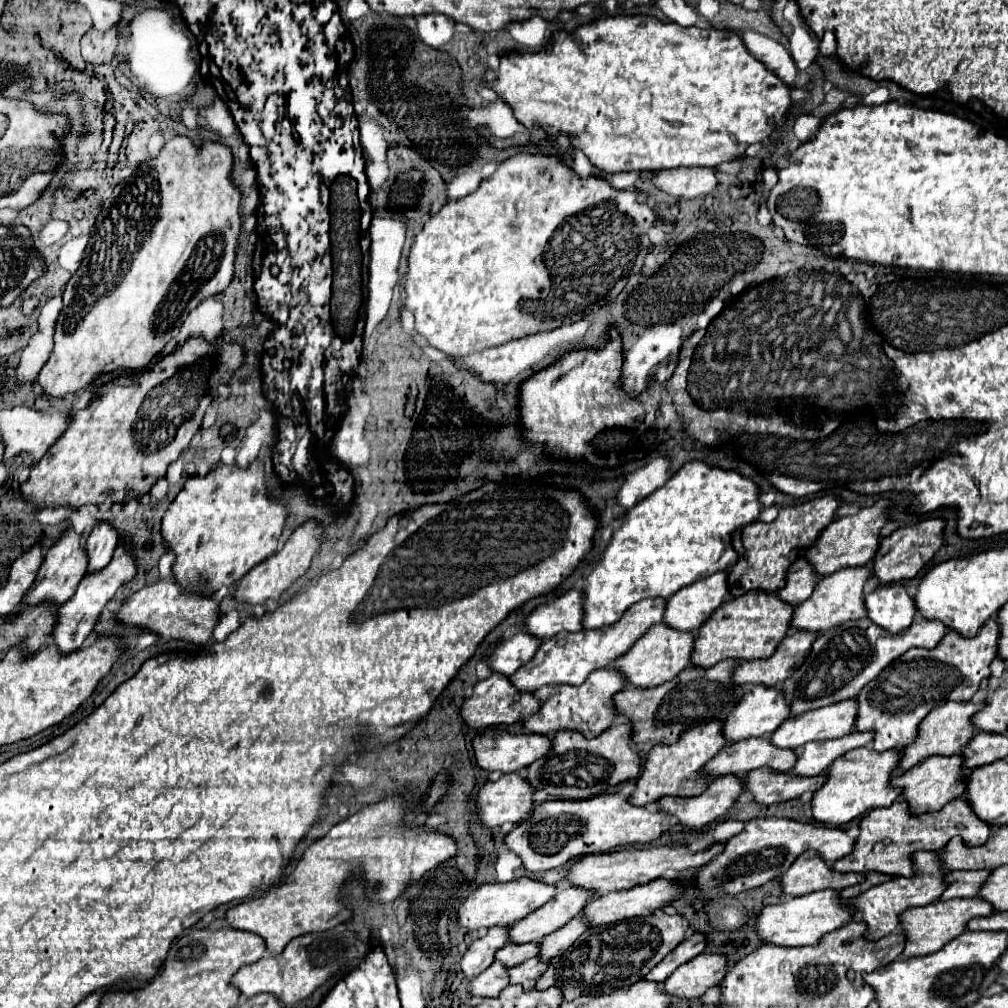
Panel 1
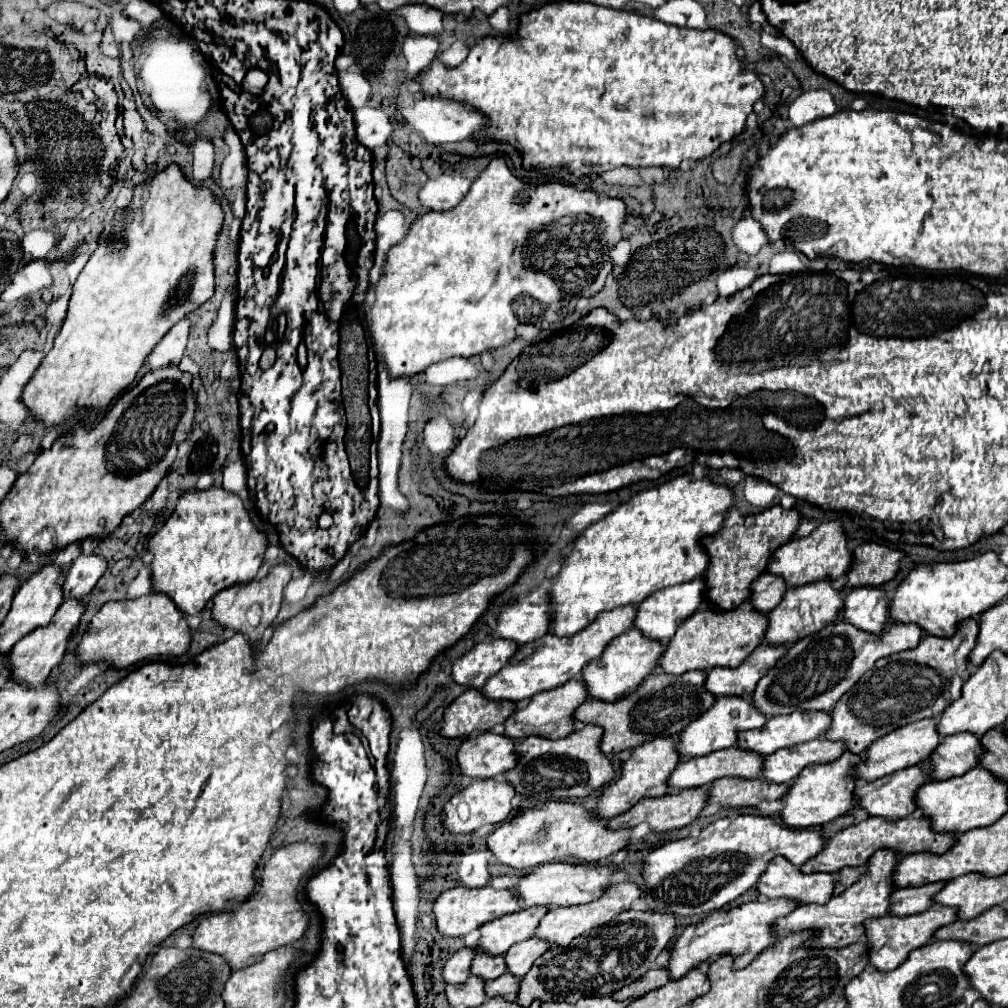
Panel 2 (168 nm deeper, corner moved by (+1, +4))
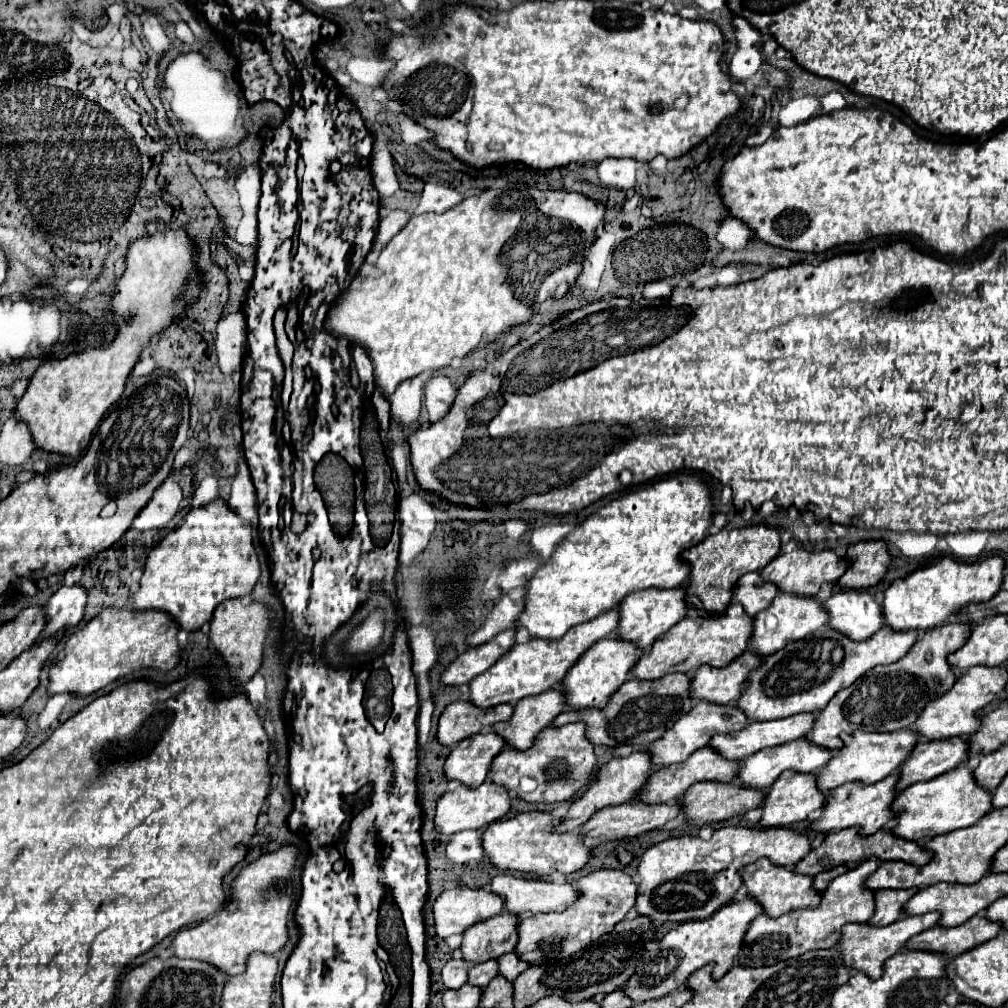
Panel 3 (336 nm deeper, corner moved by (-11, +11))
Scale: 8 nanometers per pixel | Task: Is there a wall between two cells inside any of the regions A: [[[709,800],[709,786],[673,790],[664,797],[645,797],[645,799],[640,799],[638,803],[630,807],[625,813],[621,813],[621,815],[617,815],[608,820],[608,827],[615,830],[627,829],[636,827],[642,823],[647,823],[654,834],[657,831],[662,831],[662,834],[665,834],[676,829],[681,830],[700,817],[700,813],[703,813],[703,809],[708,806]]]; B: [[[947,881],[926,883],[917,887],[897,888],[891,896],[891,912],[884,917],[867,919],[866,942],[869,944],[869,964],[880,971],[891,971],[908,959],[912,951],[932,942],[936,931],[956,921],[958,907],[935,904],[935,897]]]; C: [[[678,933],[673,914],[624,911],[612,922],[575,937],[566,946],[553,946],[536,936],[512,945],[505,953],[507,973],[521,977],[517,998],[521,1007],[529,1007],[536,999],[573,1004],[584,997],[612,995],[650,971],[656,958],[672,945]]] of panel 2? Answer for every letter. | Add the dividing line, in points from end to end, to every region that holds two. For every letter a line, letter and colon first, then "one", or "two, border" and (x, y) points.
A: one
B: two, border (934, 904), (925, 910), (911, 914), (890, 914)
C: two, border (552, 945), (535, 961), (521, 977)

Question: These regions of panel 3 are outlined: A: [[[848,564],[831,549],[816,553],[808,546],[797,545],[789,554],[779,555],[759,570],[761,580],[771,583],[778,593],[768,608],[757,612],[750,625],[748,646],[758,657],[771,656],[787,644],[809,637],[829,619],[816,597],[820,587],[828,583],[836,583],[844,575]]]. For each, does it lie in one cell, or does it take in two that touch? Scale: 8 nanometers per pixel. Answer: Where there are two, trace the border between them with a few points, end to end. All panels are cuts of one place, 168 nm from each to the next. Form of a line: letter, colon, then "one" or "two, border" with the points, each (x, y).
A: two, border (778, 592), (797, 595), (815, 597)

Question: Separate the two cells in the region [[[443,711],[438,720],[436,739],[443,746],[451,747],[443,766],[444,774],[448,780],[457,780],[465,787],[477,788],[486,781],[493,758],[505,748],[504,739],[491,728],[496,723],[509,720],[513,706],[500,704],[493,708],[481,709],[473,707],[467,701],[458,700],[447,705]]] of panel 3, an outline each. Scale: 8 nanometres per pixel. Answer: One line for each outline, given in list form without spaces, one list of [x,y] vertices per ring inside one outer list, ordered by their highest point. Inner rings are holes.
[[[458,700],[444,708],[436,731],[436,739],[443,746],[453,747],[481,730],[491,729],[496,723],[509,720],[513,713],[511,704],[493,708],[473,707],[467,701]]]
[[[492,729],[481,730],[451,747],[443,766],[444,774],[448,780],[477,788],[486,781],[489,765],[503,748],[505,743],[501,736]]]

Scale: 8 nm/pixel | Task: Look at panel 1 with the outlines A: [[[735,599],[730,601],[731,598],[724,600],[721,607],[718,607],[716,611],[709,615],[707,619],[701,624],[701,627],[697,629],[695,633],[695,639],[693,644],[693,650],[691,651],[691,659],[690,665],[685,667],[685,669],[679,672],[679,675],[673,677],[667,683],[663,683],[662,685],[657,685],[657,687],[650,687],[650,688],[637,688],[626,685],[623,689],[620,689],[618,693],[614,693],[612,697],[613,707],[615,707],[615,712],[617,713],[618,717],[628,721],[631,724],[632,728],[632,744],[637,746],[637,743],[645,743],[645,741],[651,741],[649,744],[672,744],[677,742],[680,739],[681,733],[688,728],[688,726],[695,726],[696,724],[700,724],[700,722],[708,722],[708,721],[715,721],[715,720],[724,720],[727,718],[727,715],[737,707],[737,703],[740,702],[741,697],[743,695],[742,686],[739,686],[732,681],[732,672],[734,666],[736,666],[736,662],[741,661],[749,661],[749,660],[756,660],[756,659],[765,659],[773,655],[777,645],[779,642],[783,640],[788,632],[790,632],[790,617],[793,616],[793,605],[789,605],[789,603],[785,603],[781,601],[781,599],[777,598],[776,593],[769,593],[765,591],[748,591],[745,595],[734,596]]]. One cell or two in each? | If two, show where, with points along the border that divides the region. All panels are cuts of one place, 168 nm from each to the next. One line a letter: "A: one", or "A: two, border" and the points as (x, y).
A: two, border (735, 662), (731, 658), (725, 658), (713, 666), (702, 667), (690, 664)

